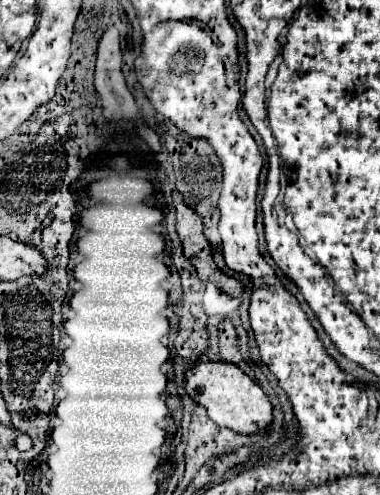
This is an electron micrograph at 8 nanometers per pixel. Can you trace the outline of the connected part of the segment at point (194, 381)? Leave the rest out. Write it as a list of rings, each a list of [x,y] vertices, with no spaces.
[[[201,355],[199,361],[185,371],[185,391],[187,395],[201,403],[207,409],[207,415],[221,427],[229,427],[235,433],[251,435],[261,429],[267,429],[273,419],[273,407],[263,393],[263,389],[251,381],[237,365],[227,361],[215,361],[207,355]]]

